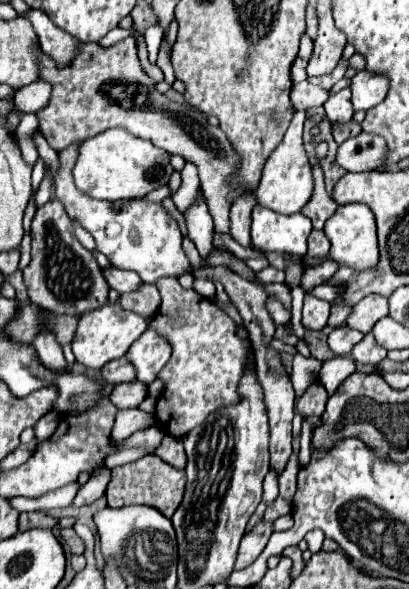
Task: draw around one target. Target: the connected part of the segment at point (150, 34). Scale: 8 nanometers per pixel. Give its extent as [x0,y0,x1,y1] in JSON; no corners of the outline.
[146,22,164,62]

